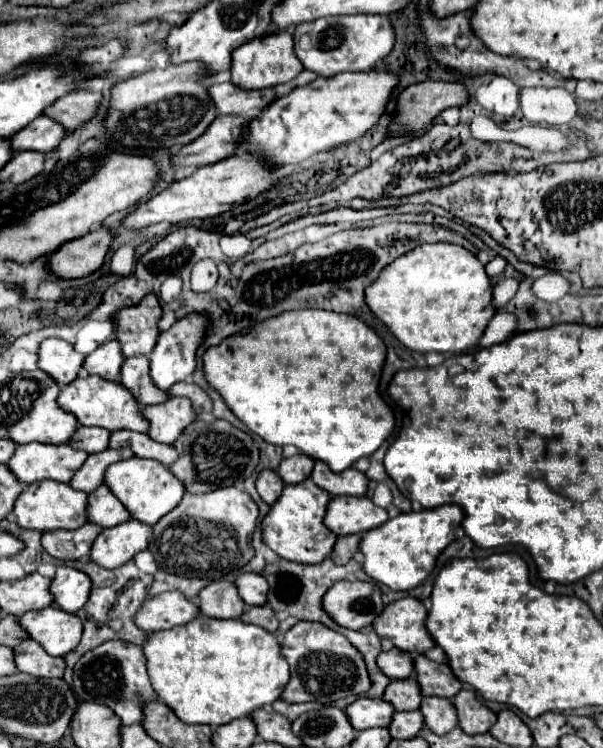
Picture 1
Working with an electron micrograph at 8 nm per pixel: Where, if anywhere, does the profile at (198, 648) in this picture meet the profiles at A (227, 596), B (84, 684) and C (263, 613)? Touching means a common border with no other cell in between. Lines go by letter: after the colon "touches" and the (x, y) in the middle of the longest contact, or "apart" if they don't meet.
A: touches (218, 618)
B: touches (148, 673)
C: touches (258, 625)

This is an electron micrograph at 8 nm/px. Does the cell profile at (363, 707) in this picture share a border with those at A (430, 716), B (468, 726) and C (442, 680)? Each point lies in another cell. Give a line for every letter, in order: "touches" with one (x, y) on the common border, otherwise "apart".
A: apart
B: apart
C: apart

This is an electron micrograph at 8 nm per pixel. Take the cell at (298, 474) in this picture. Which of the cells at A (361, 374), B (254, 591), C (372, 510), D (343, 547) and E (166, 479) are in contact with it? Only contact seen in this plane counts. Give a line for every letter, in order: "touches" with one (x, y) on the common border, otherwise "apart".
A: touches (308, 455)
B: apart
C: apart
D: apart
E: apart

